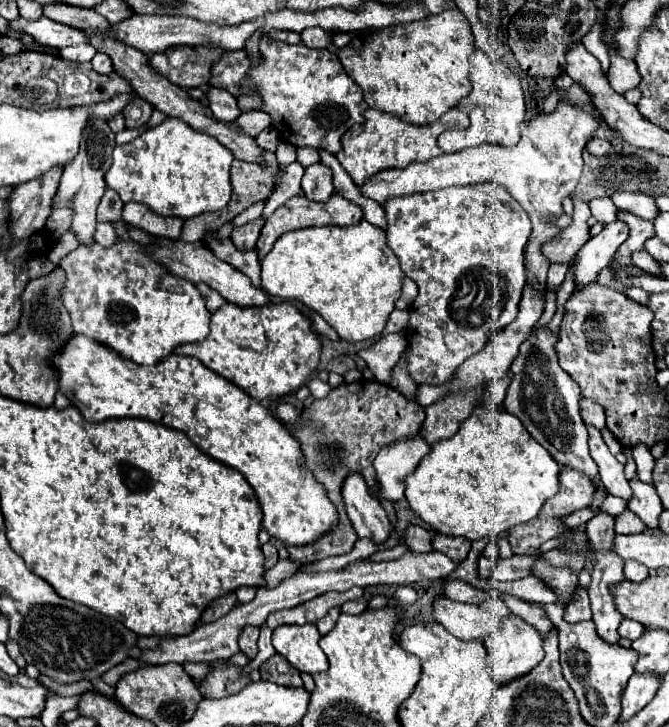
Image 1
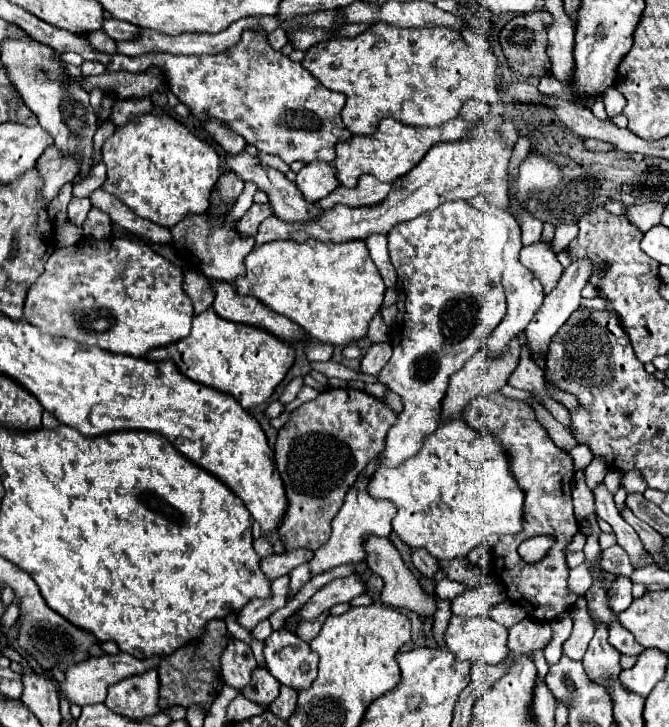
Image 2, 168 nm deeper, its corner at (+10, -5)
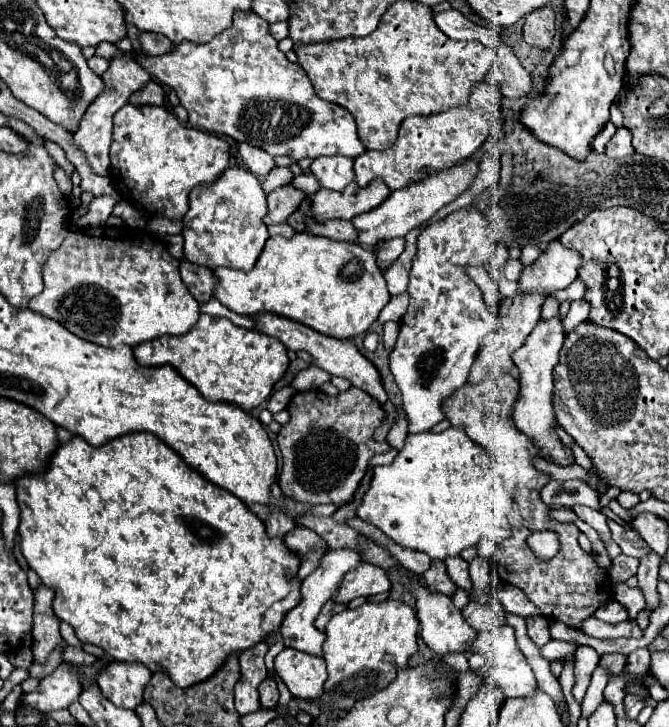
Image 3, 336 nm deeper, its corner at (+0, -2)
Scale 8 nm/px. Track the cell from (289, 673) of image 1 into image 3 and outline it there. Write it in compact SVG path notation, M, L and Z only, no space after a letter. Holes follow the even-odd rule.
M266 677L262 681L262 685L258 687L258 693L260 693L260 707L262 709L276 707L276 703L278 703L278 687L276 687L276 681L272 677Z

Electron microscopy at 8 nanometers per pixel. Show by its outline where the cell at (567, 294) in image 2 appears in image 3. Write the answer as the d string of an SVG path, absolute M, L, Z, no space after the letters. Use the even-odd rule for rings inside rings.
M554 317L554 321L540 321L534 331L530 333L530 337L526 339L526 343L522 345L522 349L512 353L512 361L520 371L520 393L518 399L514 403L514 411L512 411L512 419L514 425L534 441L534 447L540 451L540 455L544 459L548 459L550 463L556 463L560 467L568 467L574 463L574 455L570 451L570 447L562 445L556 427L556 415L554 415L554 379L552 379L552 371L554 365L558 363L558 353L564 345L564 329L562 329L562 319Z

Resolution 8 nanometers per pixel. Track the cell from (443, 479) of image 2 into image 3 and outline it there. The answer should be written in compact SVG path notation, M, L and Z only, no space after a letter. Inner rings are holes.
M448 427L442 433L408 433L402 451L398 451L396 459L390 465L376 467L370 479L368 491L362 495L362 503L356 509L356 515L374 527L378 527L386 537L390 537L396 545L404 549L414 549L430 555L432 559L446 559L460 555L462 549L478 545L482 537L492 535L500 529L508 527L508 509L510 495L504 485L492 483L496 481L494 461L490 455L466 437L464 429Z

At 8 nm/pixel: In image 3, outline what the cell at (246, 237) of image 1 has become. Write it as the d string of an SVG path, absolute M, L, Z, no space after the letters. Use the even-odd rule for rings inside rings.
M290 183L270 191L268 193L268 217L264 217L264 221L268 225L284 223L286 217L290 217L290 213L294 213L304 199L306 199L306 193L302 193Z

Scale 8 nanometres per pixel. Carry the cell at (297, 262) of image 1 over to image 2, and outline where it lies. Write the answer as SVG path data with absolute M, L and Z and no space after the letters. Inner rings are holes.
M274 240L266 242L260 248L252 250L246 258L246 276L234 280L234 286L240 294L250 294L258 298L262 304L272 308L274 312L290 318L300 328L304 328L312 338L332 344L346 346L358 342L366 336L368 324L374 314L380 310L384 300L384 280L370 258L364 240L348 240L348 242L320 242L320 240Z

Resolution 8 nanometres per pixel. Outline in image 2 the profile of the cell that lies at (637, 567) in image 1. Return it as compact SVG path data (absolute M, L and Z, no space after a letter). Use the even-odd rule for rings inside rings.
M616 576L616 580L610 586L610 600L614 614L620 614L624 608L632 602L632 580L628 576Z

